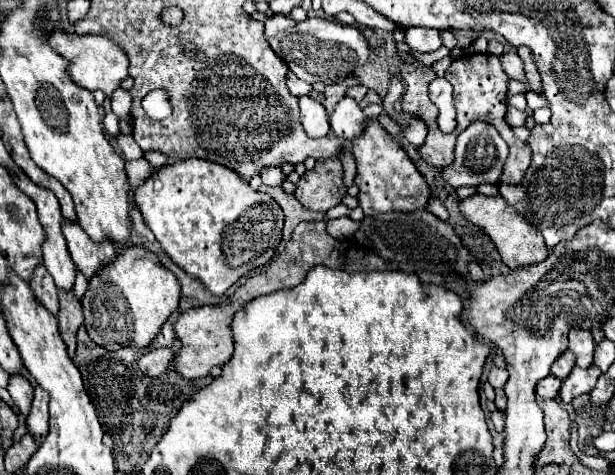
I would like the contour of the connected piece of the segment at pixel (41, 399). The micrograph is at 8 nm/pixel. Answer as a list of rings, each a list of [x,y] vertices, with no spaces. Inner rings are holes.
[[[34,383],[34,401],[32,401],[32,409],[30,409],[30,417],[26,421],[28,431],[36,437],[42,439],[48,433],[48,419],[50,419],[50,411],[48,411],[48,393]]]

